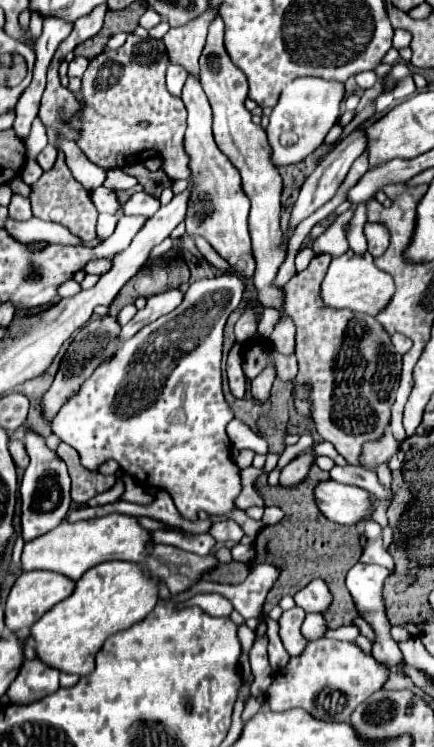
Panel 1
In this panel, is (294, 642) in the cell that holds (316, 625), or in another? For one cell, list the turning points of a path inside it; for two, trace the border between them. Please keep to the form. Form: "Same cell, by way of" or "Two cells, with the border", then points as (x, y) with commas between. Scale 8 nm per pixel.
Two cells, with the border (305, 613), (305, 620), (302, 624), (301, 631), (302, 634), (305, 636), (305, 639), (308, 639), (309, 642)

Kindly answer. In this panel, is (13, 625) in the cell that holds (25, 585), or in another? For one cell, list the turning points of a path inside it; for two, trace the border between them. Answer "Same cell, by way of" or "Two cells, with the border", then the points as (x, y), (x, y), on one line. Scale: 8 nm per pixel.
Same cell, by way of (21, 613)

